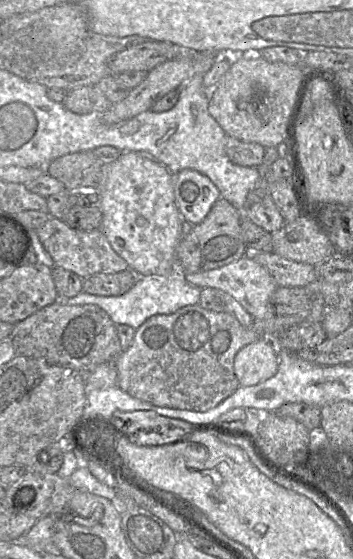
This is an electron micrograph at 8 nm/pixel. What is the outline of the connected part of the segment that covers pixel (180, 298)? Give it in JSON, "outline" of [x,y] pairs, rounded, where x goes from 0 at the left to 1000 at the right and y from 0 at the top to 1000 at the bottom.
{"outline":[[[476,488],[456,494],[394,496],[382,510],[340,530],[280,530],[229,522],[193,533],[161,530],[159,542],[173,546],[266,544],[292,553],[329,581],[365,581],[391,589],[419,569],[448,562],[487,562],[504,553],[561,544],[569,515],[561,515],[521,497],[521,488]]]}

